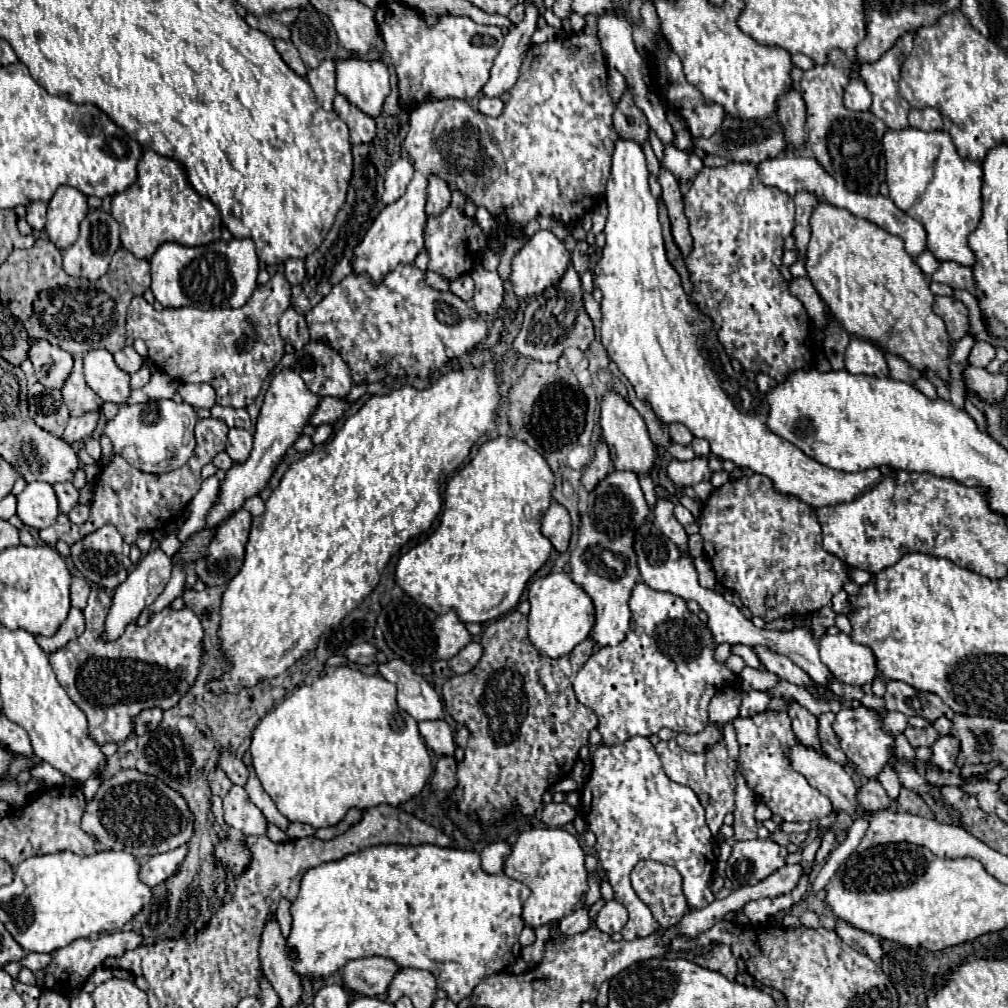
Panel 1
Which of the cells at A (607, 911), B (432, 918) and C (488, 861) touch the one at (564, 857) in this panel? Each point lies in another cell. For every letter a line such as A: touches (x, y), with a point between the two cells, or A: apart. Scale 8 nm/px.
A: apart
B: touches (525, 899)
C: touches (506, 856)

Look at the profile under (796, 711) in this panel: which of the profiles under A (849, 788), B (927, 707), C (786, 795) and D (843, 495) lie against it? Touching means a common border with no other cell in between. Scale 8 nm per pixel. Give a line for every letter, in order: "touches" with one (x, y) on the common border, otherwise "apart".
A: touches (809, 745)
B: apart
C: touches (791, 726)
D: apart

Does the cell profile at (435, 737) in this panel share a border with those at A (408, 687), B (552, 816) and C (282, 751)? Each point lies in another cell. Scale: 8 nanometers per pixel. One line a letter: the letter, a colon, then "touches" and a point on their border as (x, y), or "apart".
A: touches (430, 719)
B: apart
C: touches (423, 737)

